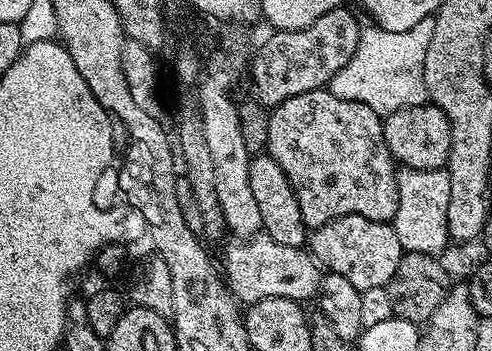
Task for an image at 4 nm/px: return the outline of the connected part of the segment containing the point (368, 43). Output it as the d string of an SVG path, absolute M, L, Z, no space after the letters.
M433 16L420 20L416 28L408 28L408 32L388 32L373 24L359 29L356 50L352 52L348 64L332 76L328 89L332 96L340 96L340 100L356 100L360 104L368 104L368 108L388 115L393 110L421 106L427 101L424 84L424 52L428 52L428 43L432 41L432 28L436 28Z

